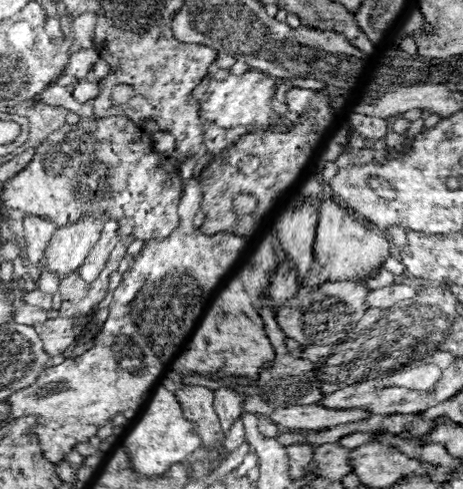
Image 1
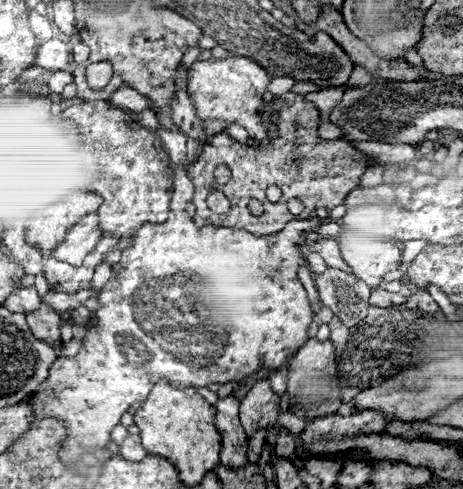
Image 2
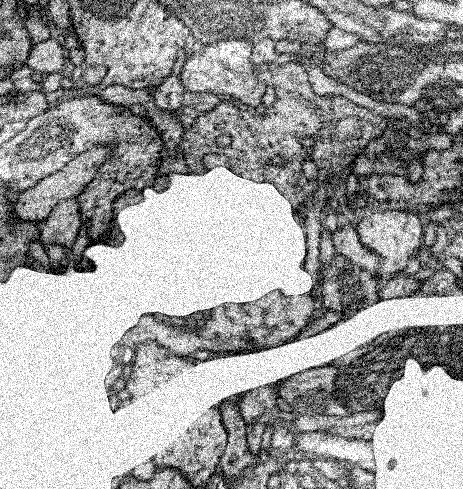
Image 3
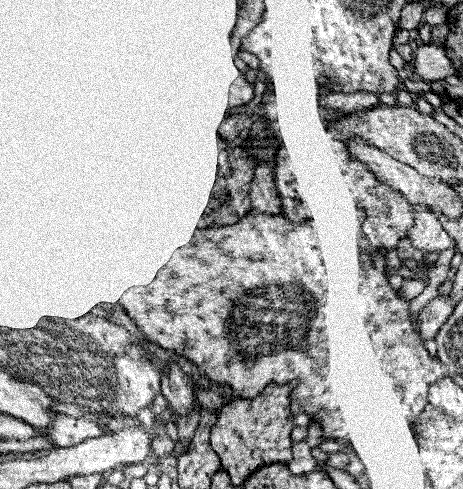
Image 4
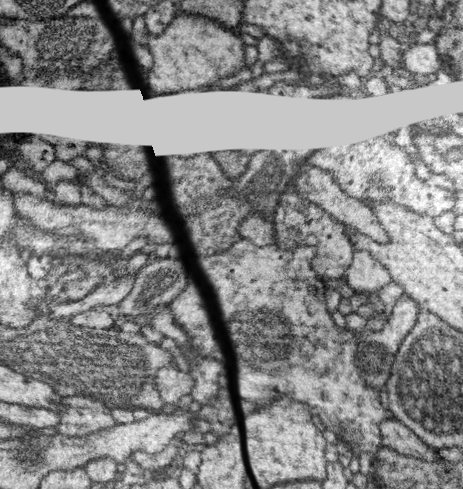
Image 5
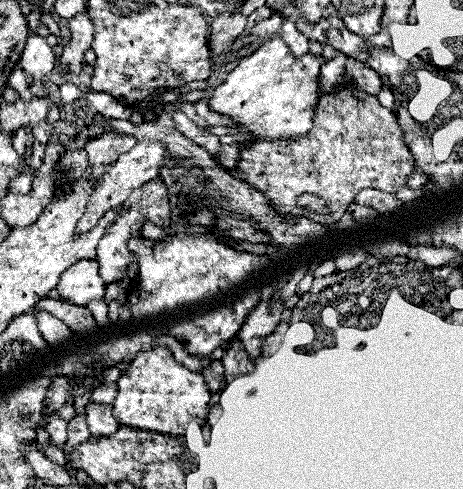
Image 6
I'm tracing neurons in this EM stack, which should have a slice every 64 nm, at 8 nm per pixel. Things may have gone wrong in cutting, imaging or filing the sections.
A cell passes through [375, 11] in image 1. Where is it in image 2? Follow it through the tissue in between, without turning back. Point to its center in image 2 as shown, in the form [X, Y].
[387, 11]

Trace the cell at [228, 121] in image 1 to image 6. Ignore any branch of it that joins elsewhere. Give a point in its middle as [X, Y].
[266, 86]

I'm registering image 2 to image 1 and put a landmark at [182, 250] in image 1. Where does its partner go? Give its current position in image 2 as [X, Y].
[182, 245]

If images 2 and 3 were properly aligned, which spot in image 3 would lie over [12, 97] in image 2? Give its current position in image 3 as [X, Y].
[6, 95]

